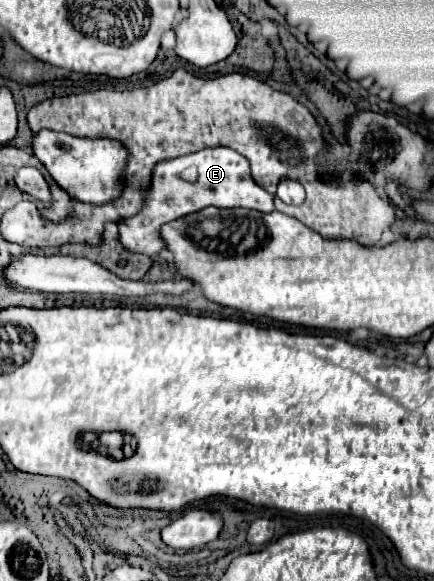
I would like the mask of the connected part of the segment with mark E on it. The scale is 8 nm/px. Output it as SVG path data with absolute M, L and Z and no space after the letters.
M206 148L196 154L160 162L154 168L152 190L148 192L144 210L130 220L118 222L120 242L130 252L156 258L164 250L164 240L160 240L162 224L168 224L172 220L178 220L180 216L198 212L206 206L248 208L248 210L258 210L258 212L272 212L274 198L268 192L264 192L258 184L254 184L250 176L248 160L242 154L230 148Z

